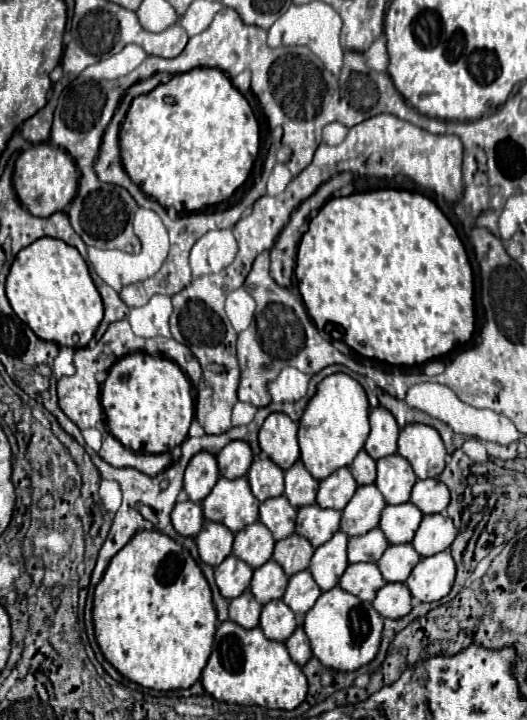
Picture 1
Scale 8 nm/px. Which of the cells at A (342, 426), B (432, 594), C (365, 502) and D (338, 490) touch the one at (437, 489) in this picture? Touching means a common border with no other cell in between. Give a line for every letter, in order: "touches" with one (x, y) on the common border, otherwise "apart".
A: apart
B: apart
C: apart
D: apart

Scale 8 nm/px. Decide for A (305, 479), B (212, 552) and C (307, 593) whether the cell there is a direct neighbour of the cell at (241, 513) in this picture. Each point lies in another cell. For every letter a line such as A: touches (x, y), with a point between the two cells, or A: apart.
A: apart
B: touches (221, 523)
C: apart

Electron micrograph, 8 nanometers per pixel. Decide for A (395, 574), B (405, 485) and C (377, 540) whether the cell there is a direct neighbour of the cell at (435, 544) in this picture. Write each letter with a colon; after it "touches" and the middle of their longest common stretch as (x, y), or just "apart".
A: touches (415, 550)
B: apart
C: apart

